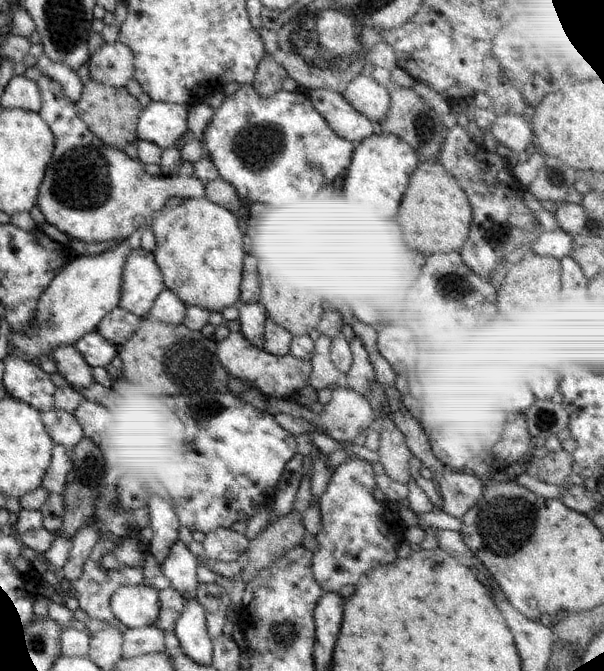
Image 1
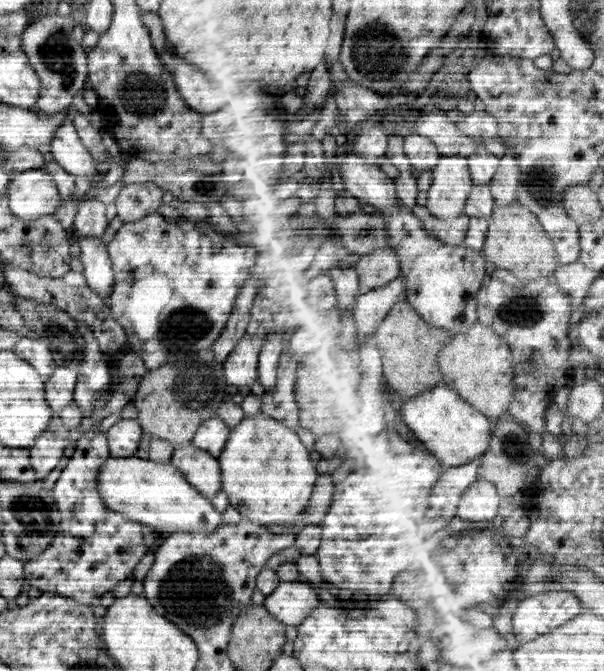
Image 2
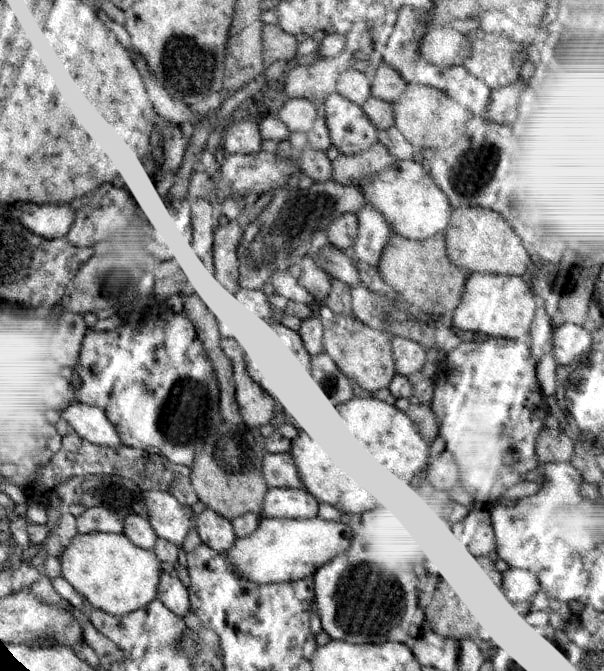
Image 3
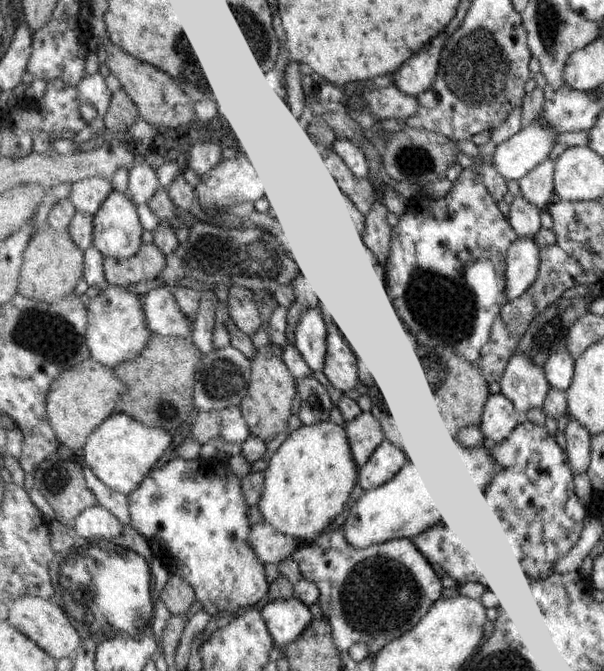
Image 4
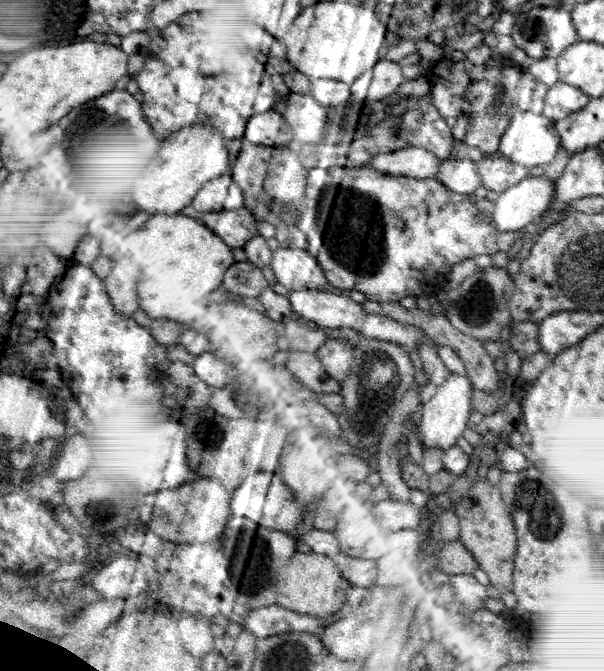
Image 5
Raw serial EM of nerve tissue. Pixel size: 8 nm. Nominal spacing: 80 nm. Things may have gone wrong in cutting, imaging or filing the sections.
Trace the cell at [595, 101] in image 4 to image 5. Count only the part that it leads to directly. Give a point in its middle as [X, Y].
[586, 174]

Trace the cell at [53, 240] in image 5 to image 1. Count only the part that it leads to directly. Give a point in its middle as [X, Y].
[165, 123]

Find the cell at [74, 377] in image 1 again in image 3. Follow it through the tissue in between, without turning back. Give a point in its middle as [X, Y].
[262, 629]

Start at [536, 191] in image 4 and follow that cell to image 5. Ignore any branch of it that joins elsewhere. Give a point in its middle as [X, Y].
[496, 173]

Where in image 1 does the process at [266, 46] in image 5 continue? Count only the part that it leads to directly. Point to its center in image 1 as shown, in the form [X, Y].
[24, 380]

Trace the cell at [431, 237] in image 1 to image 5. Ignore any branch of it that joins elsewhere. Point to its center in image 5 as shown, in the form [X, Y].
[195, 512]

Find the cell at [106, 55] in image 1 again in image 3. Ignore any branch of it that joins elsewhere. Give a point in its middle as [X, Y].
[521, 585]

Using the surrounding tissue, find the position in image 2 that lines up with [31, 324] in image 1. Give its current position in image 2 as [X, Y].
[78, 491]

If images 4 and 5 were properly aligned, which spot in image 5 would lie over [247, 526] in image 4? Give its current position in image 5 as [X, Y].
[133, 310]

